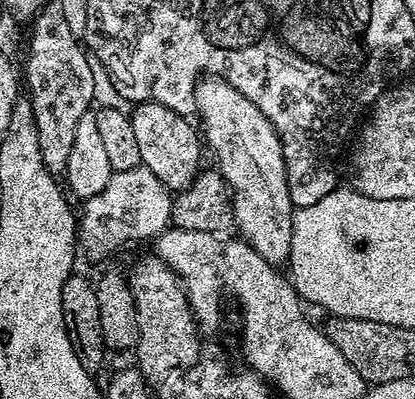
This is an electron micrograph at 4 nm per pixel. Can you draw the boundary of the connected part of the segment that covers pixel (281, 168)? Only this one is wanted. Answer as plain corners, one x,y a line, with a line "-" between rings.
202,78
195,85
196,113
200,116
203,140
217,159
216,171
221,173
233,193
233,220
240,239
270,262
288,261
293,233
293,199
288,188
280,135
267,119
247,99
225,80

